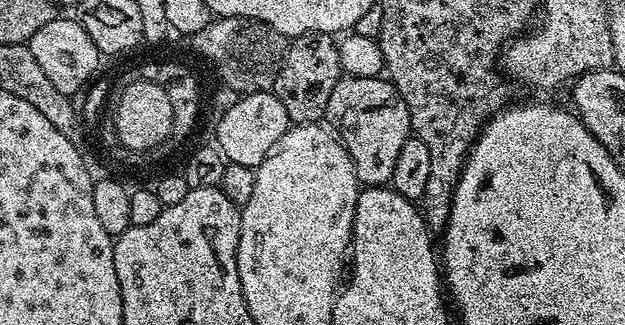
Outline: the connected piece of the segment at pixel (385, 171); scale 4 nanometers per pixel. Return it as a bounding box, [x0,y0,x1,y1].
[324,75,413,186]

